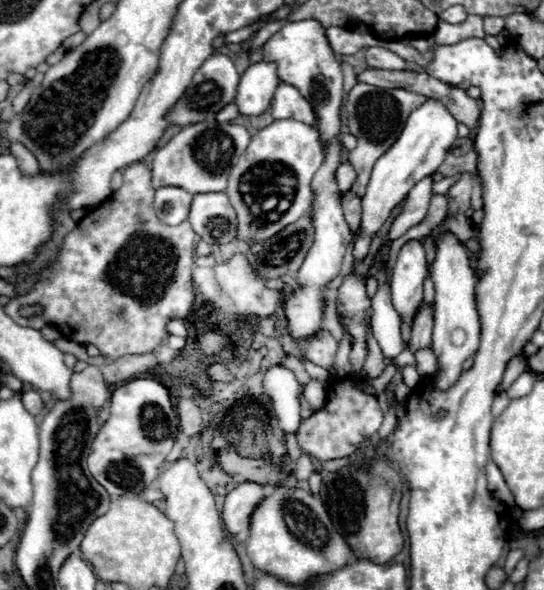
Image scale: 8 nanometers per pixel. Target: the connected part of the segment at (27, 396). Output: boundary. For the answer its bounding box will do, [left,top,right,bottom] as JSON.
[22,389,42,415]

